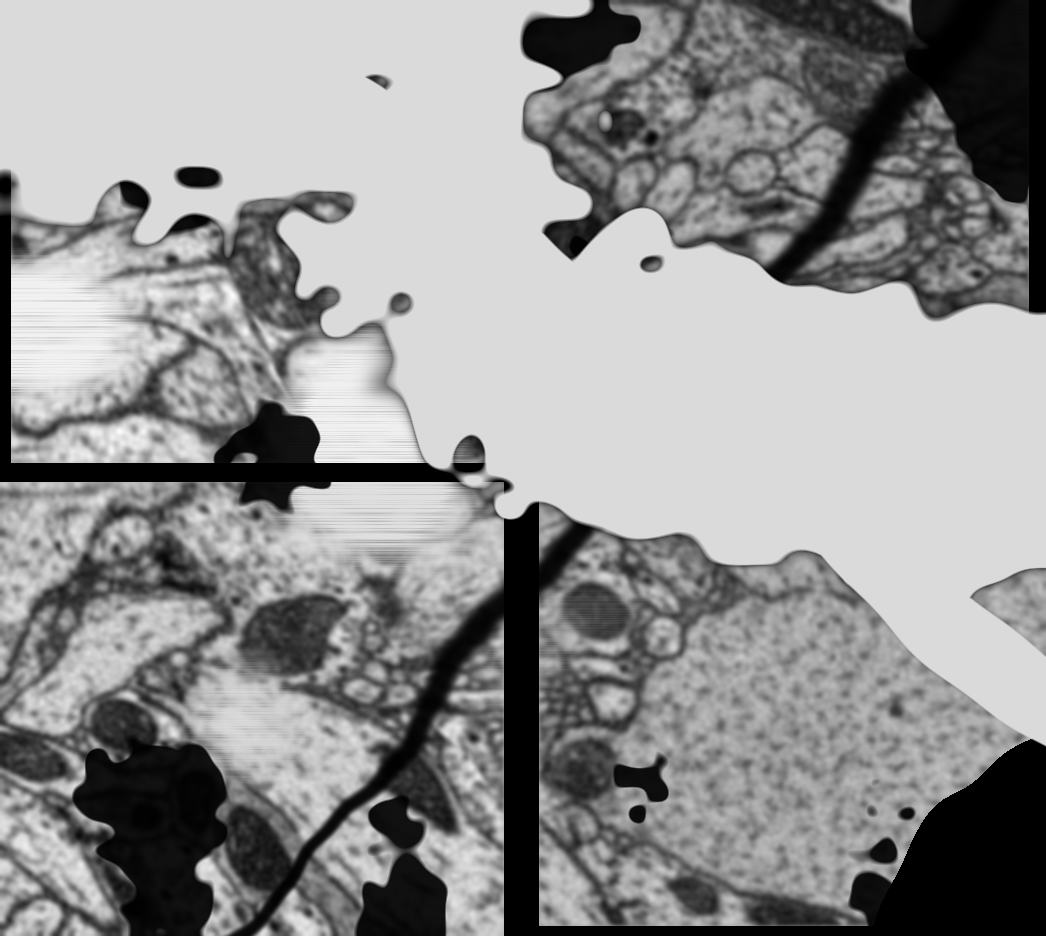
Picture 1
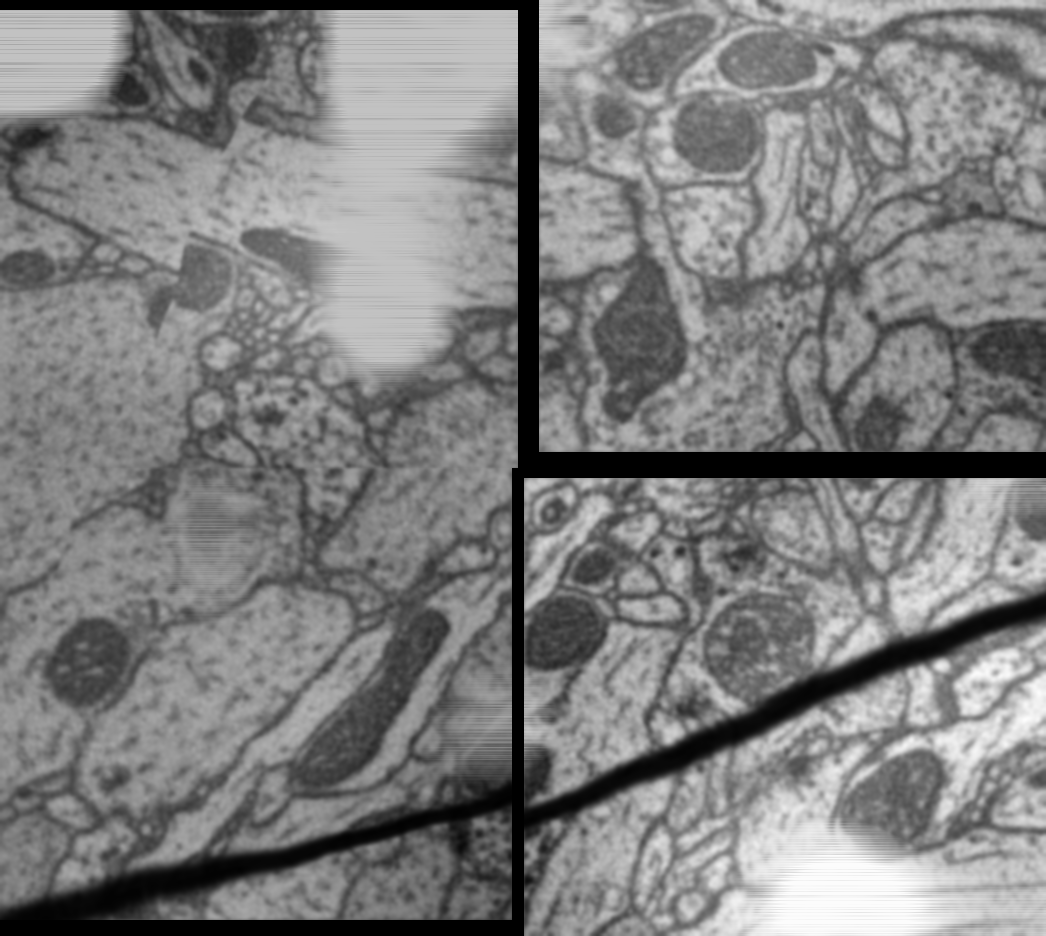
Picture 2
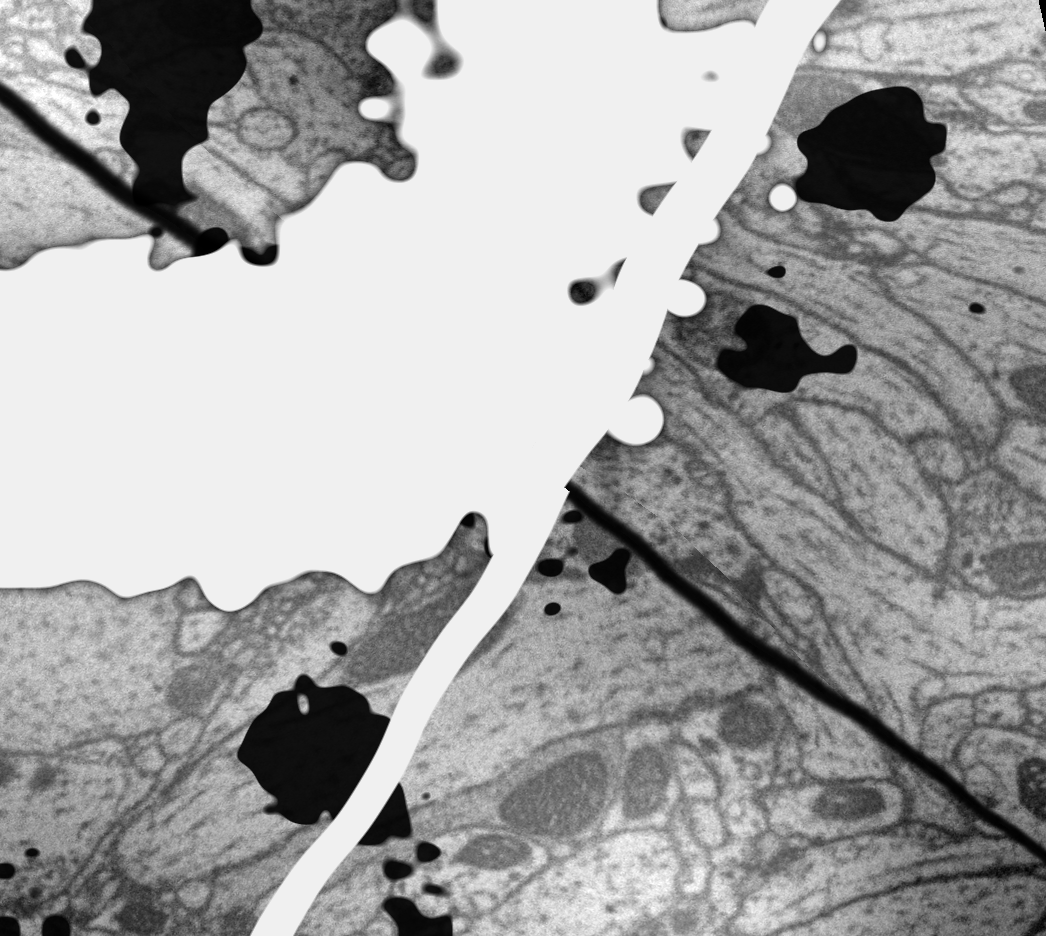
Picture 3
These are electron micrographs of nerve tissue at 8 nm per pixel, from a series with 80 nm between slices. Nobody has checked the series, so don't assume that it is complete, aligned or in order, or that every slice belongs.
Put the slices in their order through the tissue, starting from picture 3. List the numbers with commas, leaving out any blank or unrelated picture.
3, 1, 2

